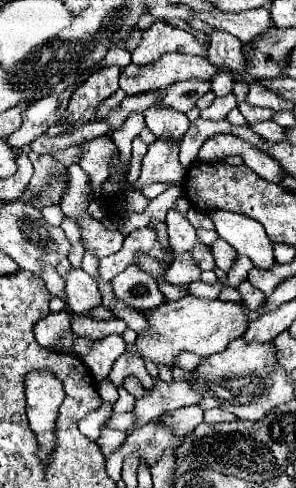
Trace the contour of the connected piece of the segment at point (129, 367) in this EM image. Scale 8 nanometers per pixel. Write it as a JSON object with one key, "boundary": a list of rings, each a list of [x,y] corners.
{"boundary":[[[128,346],[126,352],[114,362],[114,368],[110,372],[110,382],[116,384],[116,386],[122,386],[124,378],[128,376],[134,376],[134,378],[140,378],[140,384],[150,388],[152,386],[152,376],[146,372],[144,368],[144,362],[142,358],[136,358],[136,346]]]}

